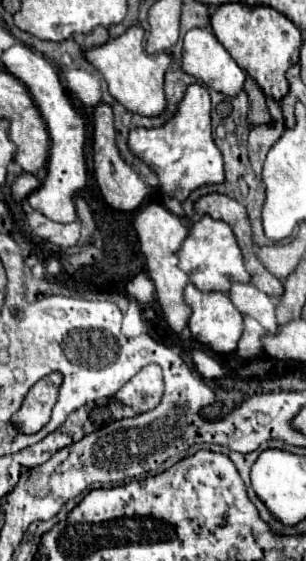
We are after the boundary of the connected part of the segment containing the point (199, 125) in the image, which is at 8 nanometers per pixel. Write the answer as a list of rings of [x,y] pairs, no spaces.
[[[190,85],[178,111],[160,127],[132,129],[128,133],[128,149],[144,161],[160,179],[160,189],[166,195],[184,201],[190,191],[206,183],[222,183],[224,167],[222,153],[214,145],[210,125],[210,95],[202,85]]]

